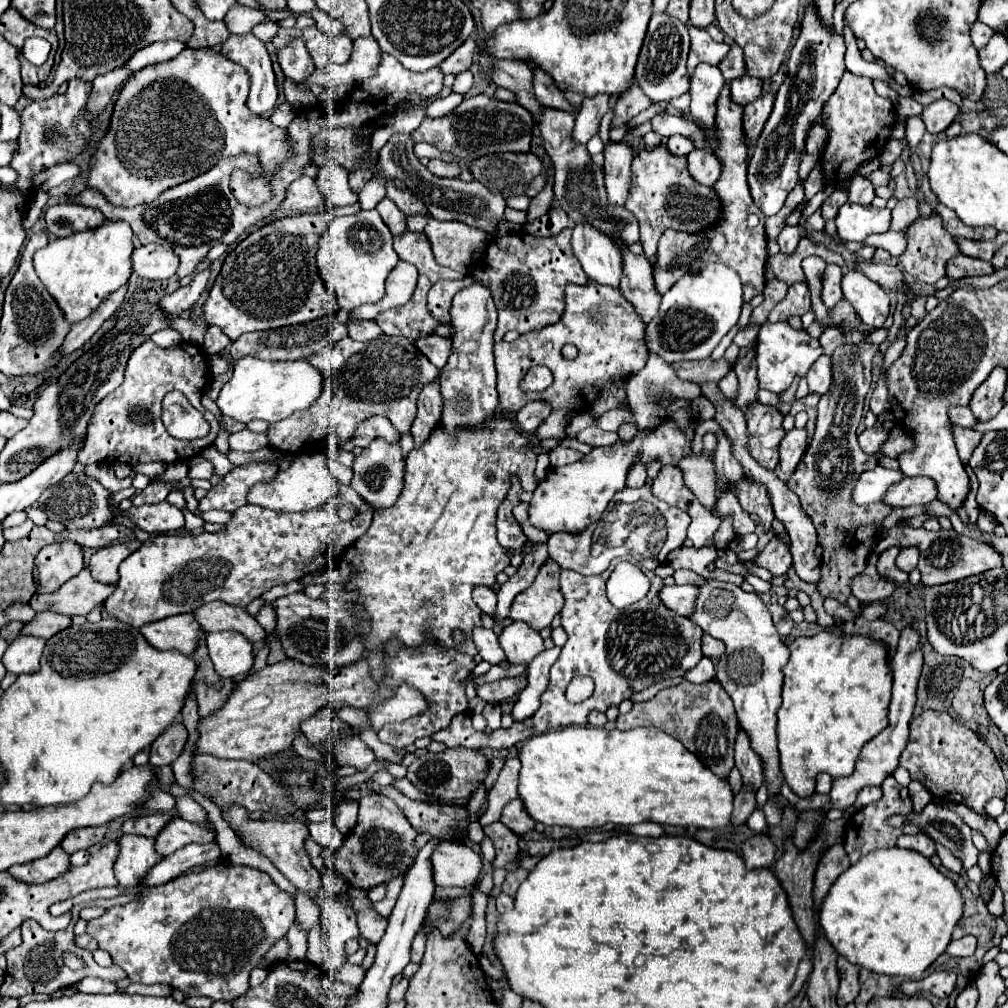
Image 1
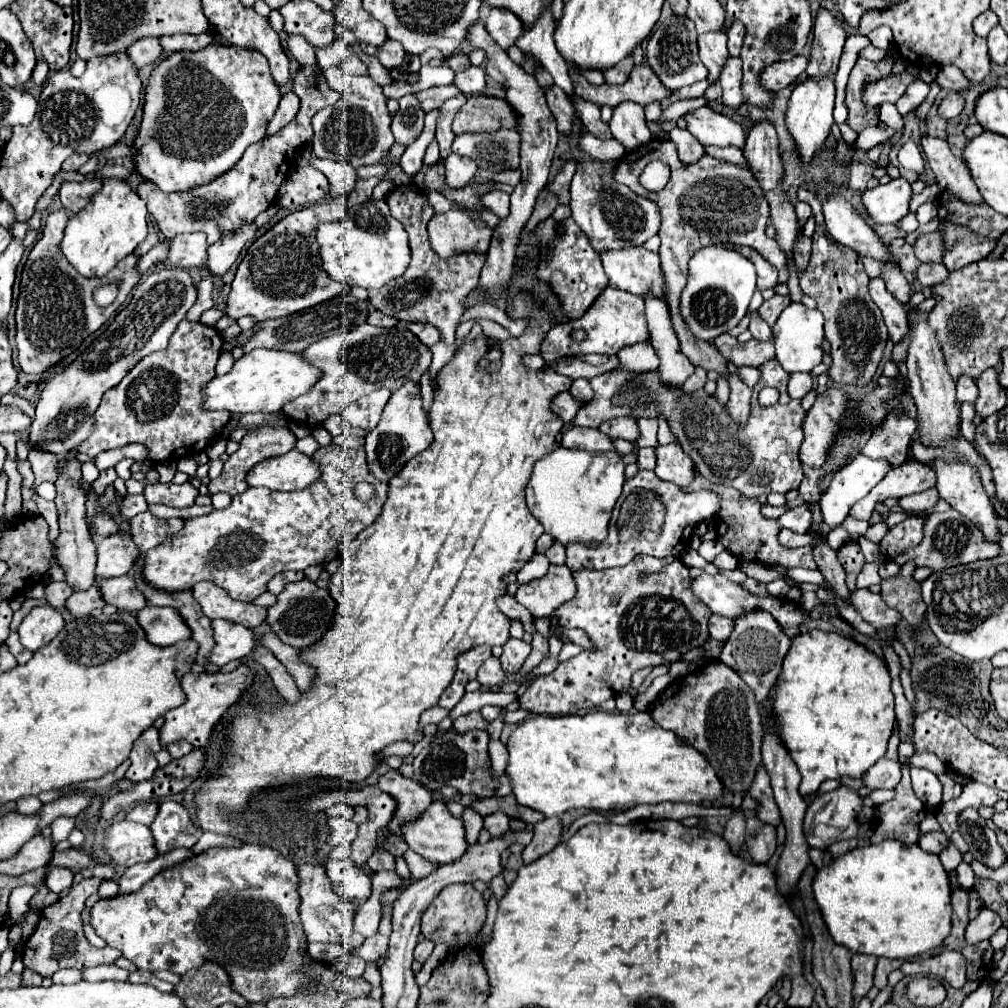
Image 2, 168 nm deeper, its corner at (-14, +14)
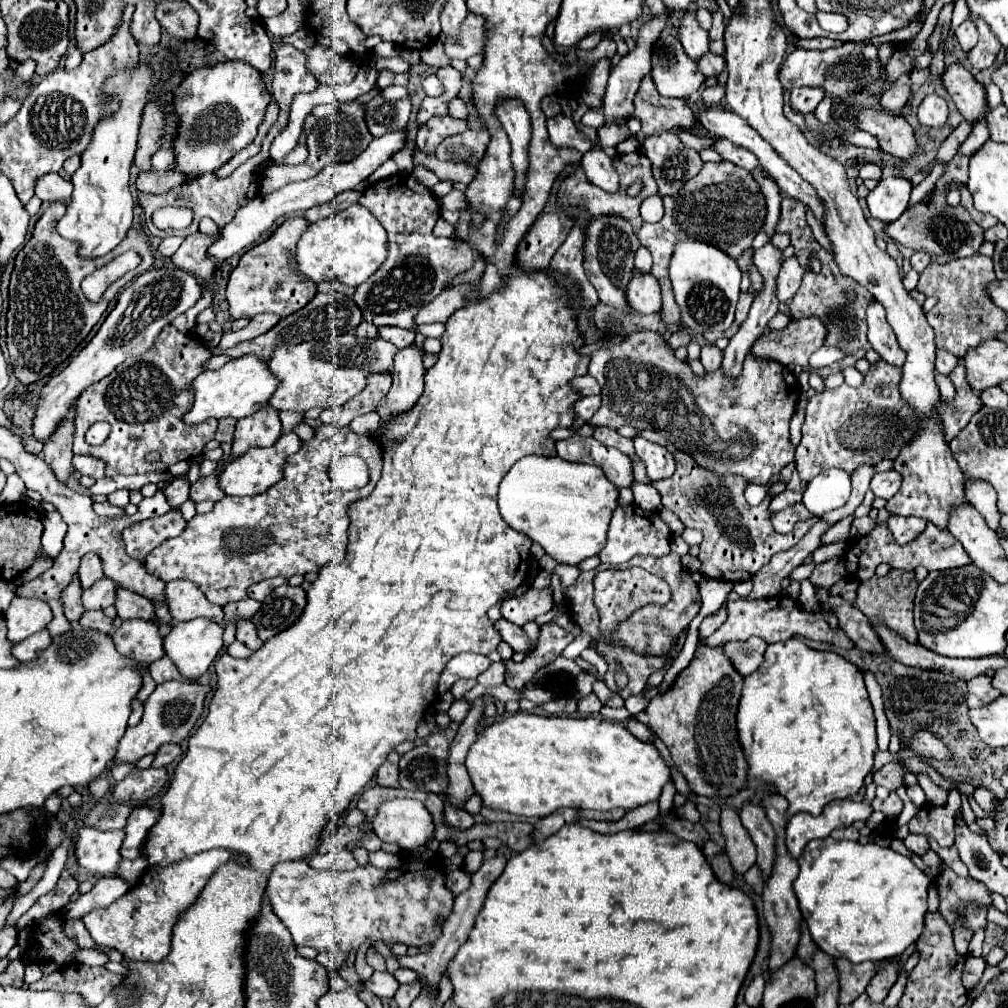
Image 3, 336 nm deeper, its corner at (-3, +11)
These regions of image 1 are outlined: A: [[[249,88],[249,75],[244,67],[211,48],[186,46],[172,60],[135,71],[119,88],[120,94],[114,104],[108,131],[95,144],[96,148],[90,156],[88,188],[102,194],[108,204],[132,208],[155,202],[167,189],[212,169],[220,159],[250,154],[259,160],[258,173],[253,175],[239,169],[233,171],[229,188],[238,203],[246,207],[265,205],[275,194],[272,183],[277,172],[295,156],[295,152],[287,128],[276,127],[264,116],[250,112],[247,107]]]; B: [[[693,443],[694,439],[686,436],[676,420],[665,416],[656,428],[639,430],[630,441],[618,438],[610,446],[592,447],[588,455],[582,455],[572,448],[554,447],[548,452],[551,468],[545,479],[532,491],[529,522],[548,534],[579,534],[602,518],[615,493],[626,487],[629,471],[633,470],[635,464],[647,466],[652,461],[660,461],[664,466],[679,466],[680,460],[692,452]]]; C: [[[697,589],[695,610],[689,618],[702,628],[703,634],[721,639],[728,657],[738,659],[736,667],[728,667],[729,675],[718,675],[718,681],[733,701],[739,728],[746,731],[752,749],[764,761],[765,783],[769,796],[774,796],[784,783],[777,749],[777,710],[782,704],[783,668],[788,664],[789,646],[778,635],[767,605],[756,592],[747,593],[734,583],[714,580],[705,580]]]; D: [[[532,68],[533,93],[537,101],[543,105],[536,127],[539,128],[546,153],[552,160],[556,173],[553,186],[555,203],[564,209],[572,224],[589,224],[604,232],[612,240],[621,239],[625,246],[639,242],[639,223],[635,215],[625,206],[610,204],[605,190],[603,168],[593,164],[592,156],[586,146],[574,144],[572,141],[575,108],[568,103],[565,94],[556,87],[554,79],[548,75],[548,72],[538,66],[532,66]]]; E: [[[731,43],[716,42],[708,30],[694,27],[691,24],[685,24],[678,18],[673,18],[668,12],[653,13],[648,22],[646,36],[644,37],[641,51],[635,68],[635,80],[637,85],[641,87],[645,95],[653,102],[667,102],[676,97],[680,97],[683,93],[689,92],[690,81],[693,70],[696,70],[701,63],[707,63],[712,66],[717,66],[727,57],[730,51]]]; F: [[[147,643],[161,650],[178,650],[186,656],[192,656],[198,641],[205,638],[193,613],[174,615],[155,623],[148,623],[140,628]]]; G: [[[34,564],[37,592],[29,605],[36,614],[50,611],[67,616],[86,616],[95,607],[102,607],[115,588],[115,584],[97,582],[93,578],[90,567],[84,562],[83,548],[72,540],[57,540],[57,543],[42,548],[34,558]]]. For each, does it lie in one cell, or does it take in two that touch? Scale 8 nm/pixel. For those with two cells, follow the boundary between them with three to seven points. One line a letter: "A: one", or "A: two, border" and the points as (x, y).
A: one
B: two, border (583, 456), (573, 462), (551, 468)
C: one
D: two, border (543, 106), (568, 110), (573, 113)
E: two, border (687, 24), (690, 40), (686, 58), (686, 72), (688, 76)
F: one
G: two, border (85, 564), (75, 575), (66, 580), (56, 590), (48, 593), (37, 592)

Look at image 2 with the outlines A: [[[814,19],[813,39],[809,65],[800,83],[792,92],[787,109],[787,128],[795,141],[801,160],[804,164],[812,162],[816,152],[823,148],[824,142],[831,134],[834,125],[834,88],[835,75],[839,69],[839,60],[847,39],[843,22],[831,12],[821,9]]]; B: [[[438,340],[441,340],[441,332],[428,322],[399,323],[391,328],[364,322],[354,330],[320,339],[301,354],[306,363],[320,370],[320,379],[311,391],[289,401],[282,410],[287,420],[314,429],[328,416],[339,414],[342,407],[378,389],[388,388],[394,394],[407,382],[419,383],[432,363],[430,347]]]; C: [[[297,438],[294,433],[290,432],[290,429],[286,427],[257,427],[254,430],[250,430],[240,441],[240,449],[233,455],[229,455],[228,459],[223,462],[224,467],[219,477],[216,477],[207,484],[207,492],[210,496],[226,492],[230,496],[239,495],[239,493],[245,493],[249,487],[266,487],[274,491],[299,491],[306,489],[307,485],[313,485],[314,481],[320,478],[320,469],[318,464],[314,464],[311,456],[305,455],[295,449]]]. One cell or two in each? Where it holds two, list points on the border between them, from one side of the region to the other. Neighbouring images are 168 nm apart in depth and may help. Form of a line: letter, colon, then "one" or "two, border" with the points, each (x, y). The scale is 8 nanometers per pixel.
A: two, border (833, 77), (827, 75), (822, 78), (804, 80)
B: two, border (406, 325), (417, 338), (429, 348)
C: two, border (294, 449), (260, 460), (245, 475), (244, 480), (249, 485)

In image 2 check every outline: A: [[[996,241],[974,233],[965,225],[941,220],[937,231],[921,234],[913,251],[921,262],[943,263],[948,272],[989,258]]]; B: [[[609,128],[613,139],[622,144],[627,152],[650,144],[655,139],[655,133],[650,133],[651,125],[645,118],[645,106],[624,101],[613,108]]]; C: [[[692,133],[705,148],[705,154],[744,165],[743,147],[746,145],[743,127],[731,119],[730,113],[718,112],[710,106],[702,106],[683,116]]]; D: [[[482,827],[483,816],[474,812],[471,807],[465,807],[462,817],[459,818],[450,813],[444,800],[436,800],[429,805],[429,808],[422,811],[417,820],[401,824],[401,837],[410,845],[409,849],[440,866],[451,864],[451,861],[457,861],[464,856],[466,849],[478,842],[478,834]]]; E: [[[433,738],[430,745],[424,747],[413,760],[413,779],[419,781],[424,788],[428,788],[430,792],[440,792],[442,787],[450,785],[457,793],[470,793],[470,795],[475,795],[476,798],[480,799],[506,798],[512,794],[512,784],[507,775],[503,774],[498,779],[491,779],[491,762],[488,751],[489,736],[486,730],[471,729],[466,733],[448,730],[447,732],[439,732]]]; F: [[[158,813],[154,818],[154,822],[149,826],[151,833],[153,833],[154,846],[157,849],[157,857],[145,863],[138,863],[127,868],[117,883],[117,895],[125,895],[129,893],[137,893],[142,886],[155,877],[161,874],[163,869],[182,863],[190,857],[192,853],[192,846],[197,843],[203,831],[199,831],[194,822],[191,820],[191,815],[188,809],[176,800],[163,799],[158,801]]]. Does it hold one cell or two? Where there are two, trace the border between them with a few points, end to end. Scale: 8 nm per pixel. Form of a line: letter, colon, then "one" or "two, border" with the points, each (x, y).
A: two, border (939, 230), (942, 237), (941, 259), (943, 262)
B: one
C: two, border (705, 148), (708, 145), (722, 147), (731, 145), (742, 150)
D: two, border (461, 817), (464, 838), (468, 846)
E: one
F: two, border (191, 849), (178, 847), (157, 856)

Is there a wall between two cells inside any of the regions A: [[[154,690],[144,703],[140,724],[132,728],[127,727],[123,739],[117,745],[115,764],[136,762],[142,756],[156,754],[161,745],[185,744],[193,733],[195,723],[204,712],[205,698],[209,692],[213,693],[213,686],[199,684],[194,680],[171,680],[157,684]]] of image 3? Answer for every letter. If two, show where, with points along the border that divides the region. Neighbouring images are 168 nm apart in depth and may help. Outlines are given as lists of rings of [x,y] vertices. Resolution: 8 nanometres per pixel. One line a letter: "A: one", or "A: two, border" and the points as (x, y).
A: one

